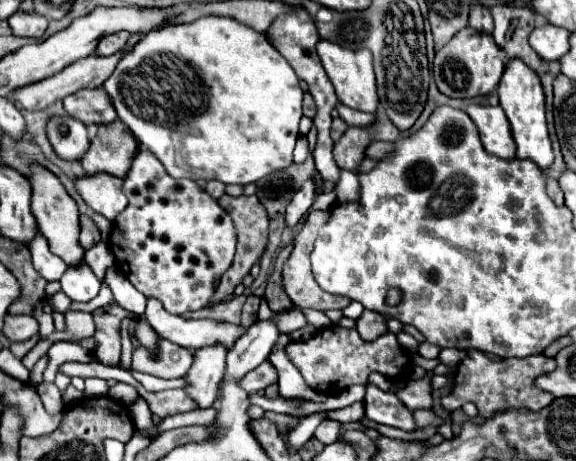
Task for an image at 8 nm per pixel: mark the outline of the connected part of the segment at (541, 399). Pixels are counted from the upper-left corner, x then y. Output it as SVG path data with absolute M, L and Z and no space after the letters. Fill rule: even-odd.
M468 350L466 358L462 360L458 366L454 377L455 386L450 394L446 394L444 398L440 398L440 406L446 412L454 412L458 408L462 408L462 404L466 404L468 400L472 404L476 404L480 418L488 420L498 412L504 410L512 410L512 408L526 408L532 412L538 412L542 408L546 408L554 396L540 390L534 380L542 374L548 374L556 368L556 360L554 358L546 358L544 354L536 354L536 356L528 356L524 360L520 358L506 358L500 362L490 360L486 354L482 354L480 350Z

